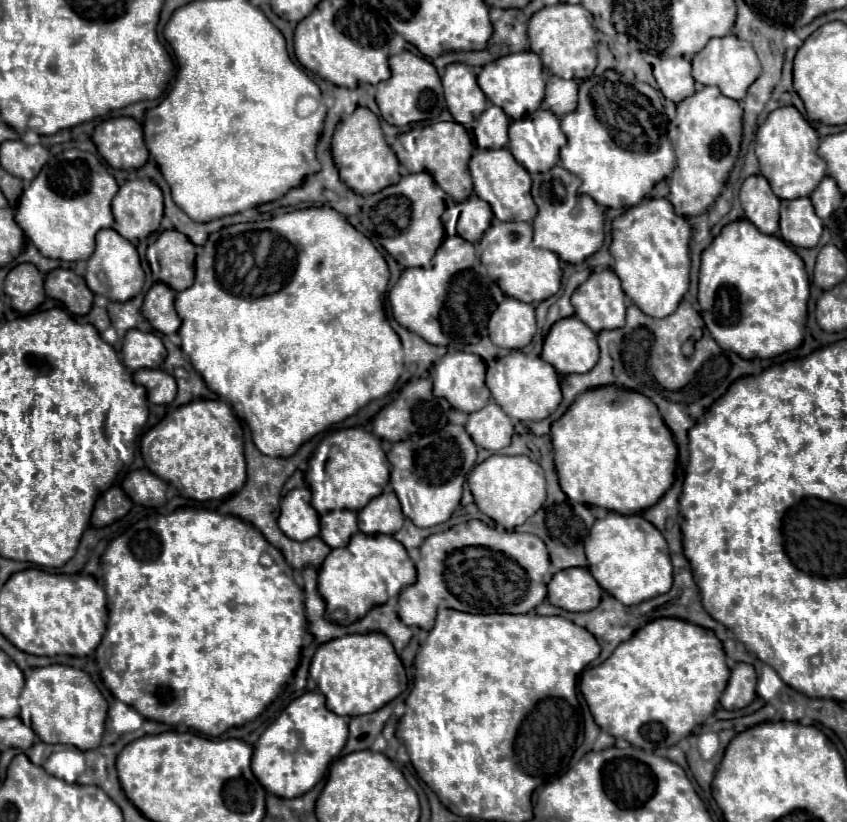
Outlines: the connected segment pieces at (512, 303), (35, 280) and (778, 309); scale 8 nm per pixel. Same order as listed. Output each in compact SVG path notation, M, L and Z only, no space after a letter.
M510 296L494 310L494 316L490 316L488 334L490 340L500 348L524 348L532 342L534 332L534 306L522 304L520 300L514 300Z
M34 264L14 266L4 281L5 303L22 314L38 311L48 298L42 284L42 274Z
M750 220L726 224L702 252L698 304L704 324L722 348L742 358L774 358L798 348L808 296L810 282L802 258L784 240L758 232Z

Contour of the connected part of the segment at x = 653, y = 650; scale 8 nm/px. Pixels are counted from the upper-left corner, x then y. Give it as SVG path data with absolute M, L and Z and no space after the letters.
M656 618L656 620L648 622L644 628L640 628L630 640L622 642L622 644L612 652L612 656L610 656L608 660L604 660L600 666L584 670L582 676L580 676L580 692L582 692L584 700L588 702L588 708L590 708L592 716L594 716L594 722L596 722L604 732L608 732L608 734L614 736L614 738L624 738L624 740L628 740L628 742L630 742L632 746L636 746L636 748L642 748L642 750L646 750L646 752L652 752L652 750L656 750L656 748L670 748L670 746L678 744L678 742L680 742L682 738L686 738L696 726L700 726L700 724L706 720L706 716L716 710L718 700L720 700L720 696L722 696L722 692L724 692L724 688L726 688L726 684L728 684L728 678L730 678L730 670L728 670L728 666L726 666L726 656L724 656L724 650L722 650L722 642L716 638L716 634L714 634L712 630L706 630L706 628L702 628L702 626L690 624L690 622L680 620L680 618Z

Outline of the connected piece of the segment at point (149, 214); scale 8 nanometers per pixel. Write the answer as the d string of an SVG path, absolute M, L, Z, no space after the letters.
M128 180L112 200L114 230L126 240L144 240L162 220L162 190L152 180Z

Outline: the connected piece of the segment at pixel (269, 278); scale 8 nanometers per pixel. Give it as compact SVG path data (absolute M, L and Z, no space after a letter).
M330 206L302 208L302 210L282 214L282 216L274 216L270 220L256 222L254 230L272 234L274 244L272 244L272 250L268 250L268 254L266 254L266 258L270 258L272 264L270 266L252 266L252 270L246 274L238 272L238 262L242 264L244 260L232 260L232 226L210 234L208 242L204 246L200 246L198 254L196 254L194 284L176 294L176 312L182 318L182 326L178 330L178 334L182 338L182 350L186 346L186 354L190 358L192 366L196 368L196 372L200 372L200 376L204 378L208 388L214 394L218 394L220 398L224 398L234 408L234 412L240 419L246 420L244 422L252 430L256 448L266 456L284 456L286 458L286 456L292 456L304 442L308 442L310 438L314 438L316 434L326 430L328 426L352 416L362 406L366 406L370 400L386 396L402 374L404 350L402 350L398 334L392 330L392 326L386 320L384 304L382 304L384 292L388 288L388 278L390 278L388 264L382 258L382 254L374 248L374 244L362 232L358 232L352 224L348 224L348 220L342 214L338 214Z

